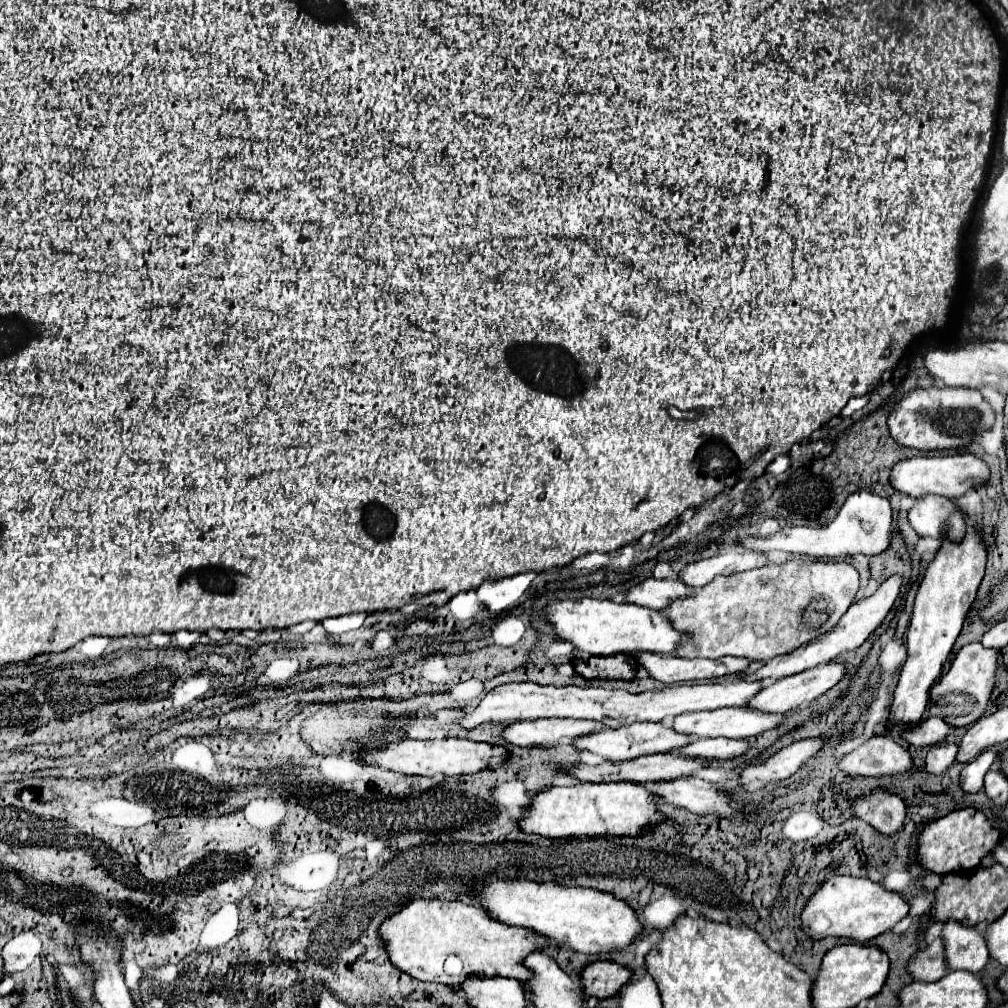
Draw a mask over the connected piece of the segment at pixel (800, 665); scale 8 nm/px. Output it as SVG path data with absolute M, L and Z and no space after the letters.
M891 576L889 580L885 580L885 582L879 586L879 590L877 590L873 596L869 596L869 598L853 604L853 606L845 612L845 616L837 622L837 626L833 626L829 632L821 634L817 640L811 640L809 644L803 644L801 648L797 648L797 650L791 652L791 654L771 658L763 668L759 668L759 670L753 672L753 674L741 676L741 680L779 680L779 678L793 676L793 674L797 674L797 672L815 668L815 666L819 666L819 664L831 662L833 658L837 658L837 656L841 656L841 654L845 654L845 652L849 652L849 650L859 648L859 646L869 638L869 634L871 634L877 626L881 626L883 618L885 618L887 612L891 610L895 598L899 596L901 580L903 580L901 576Z

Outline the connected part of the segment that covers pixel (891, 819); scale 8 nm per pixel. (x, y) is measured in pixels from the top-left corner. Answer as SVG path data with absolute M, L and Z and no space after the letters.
M875 788L869 794L857 796L849 810L855 818L865 820L885 836L899 832L907 816L907 806L903 800L883 788Z

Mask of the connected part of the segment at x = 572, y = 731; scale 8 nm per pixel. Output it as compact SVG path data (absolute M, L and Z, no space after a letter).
M539 718L539 720L523 720L505 726L501 738L507 744L515 746L557 746L569 744L577 736L589 734L593 730L603 728L593 720L571 720L571 718Z

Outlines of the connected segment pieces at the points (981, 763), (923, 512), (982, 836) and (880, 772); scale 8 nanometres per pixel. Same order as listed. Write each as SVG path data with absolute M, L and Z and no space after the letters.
M985 750L973 762L965 764L965 768L961 770L961 788L963 788L963 792L977 794L983 788L983 776L991 768L993 760L995 760L995 754Z
M925 494L919 496L915 506L907 514L909 524L919 536L931 536L941 538L941 524L949 524L947 536L955 542L961 540L965 534L965 520L961 510L945 496L933 496Z
M963 808L929 822L921 830L917 838L917 862L921 864L923 870L935 872L939 876L951 872L967 872L979 868L981 858L989 854L997 842L999 842L999 832L991 826L991 822L975 808Z
M873 736L845 754L837 768L849 776L897 776L911 770L909 752L889 736Z

